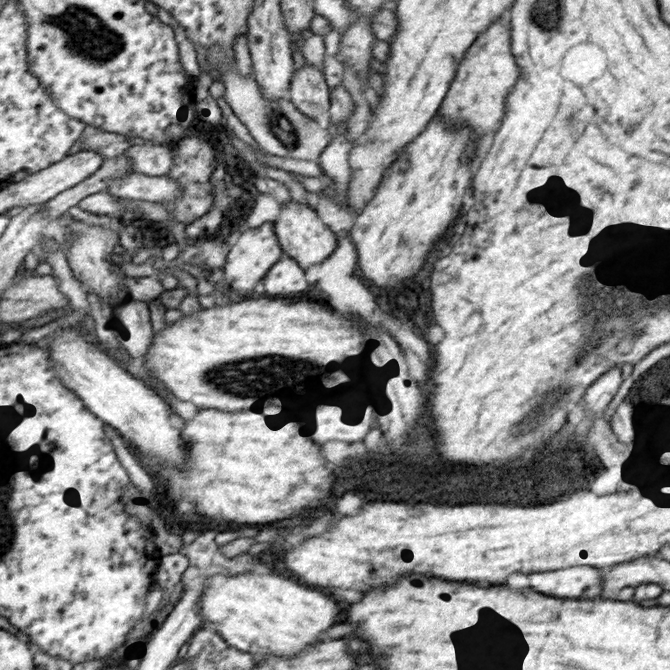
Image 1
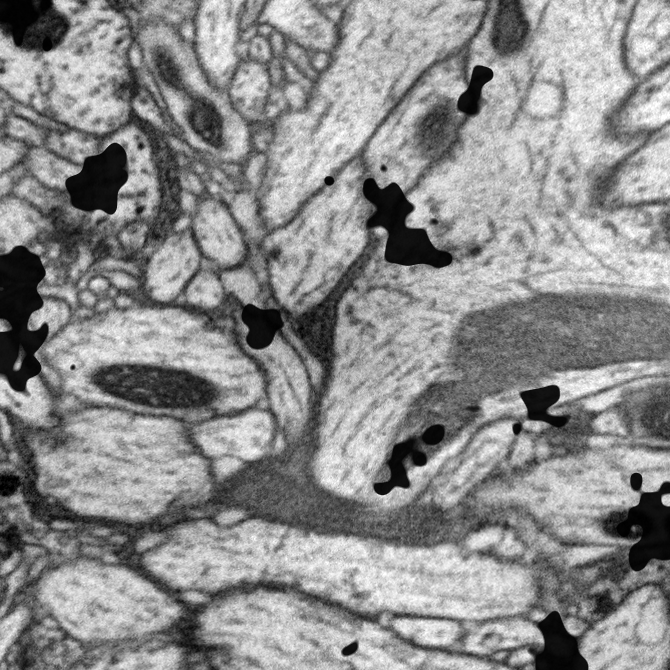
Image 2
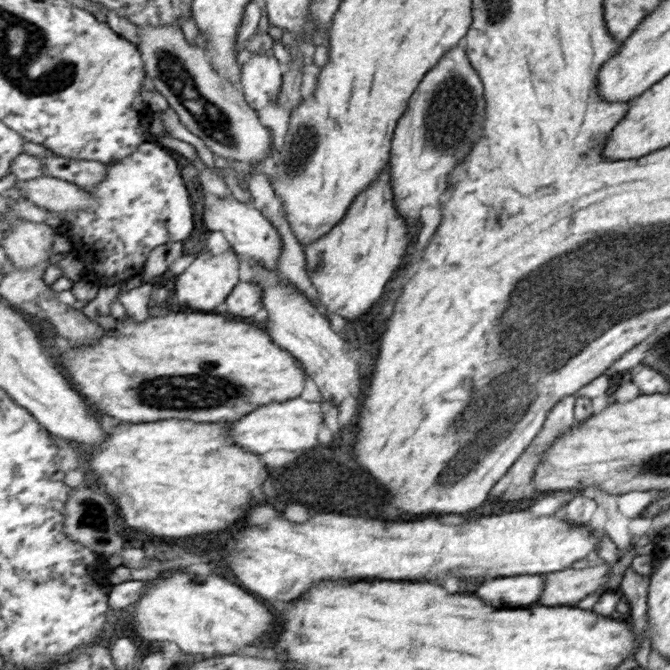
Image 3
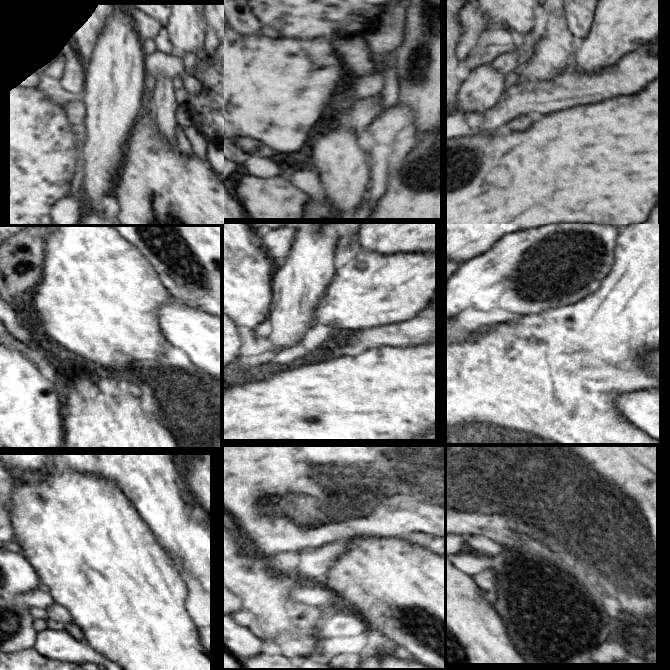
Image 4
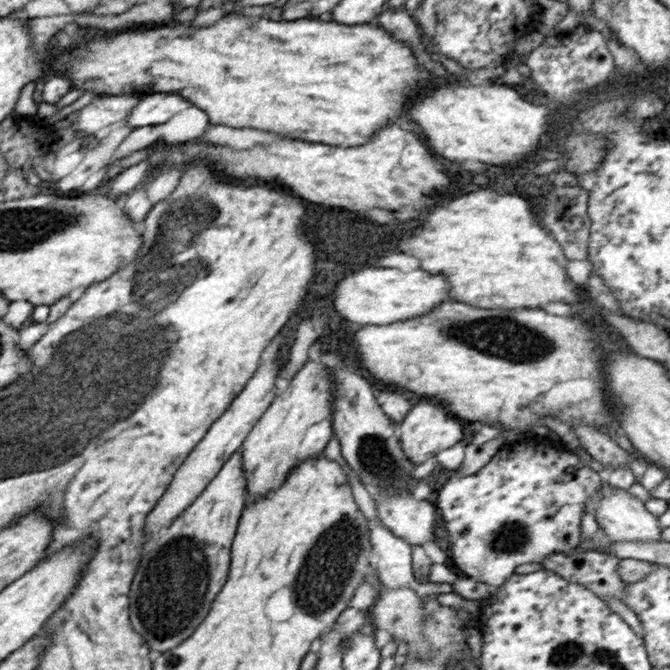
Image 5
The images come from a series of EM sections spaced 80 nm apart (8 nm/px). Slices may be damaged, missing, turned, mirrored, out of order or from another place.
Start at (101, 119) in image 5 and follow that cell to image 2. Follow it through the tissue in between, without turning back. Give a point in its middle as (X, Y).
(511, 633)

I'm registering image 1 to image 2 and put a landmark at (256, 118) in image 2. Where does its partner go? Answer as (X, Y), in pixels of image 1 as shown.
(320, 108)

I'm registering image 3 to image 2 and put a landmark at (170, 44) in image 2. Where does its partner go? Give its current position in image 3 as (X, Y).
(178, 64)

